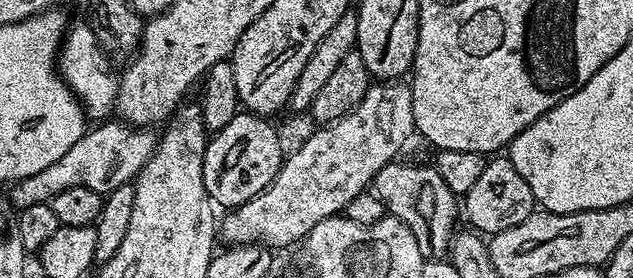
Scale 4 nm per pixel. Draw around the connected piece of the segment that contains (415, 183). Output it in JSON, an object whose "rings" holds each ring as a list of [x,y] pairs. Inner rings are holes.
{"rings":[[[400,159],[393,161],[385,172],[372,180],[371,188],[384,202],[387,212],[410,227],[410,235],[418,239],[418,251],[422,251],[425,259],[447,258],[452,236],[458,229],[457,194],[442,183],[442,175],[438,175],[431,164],[403,165],[402,162]]]}

